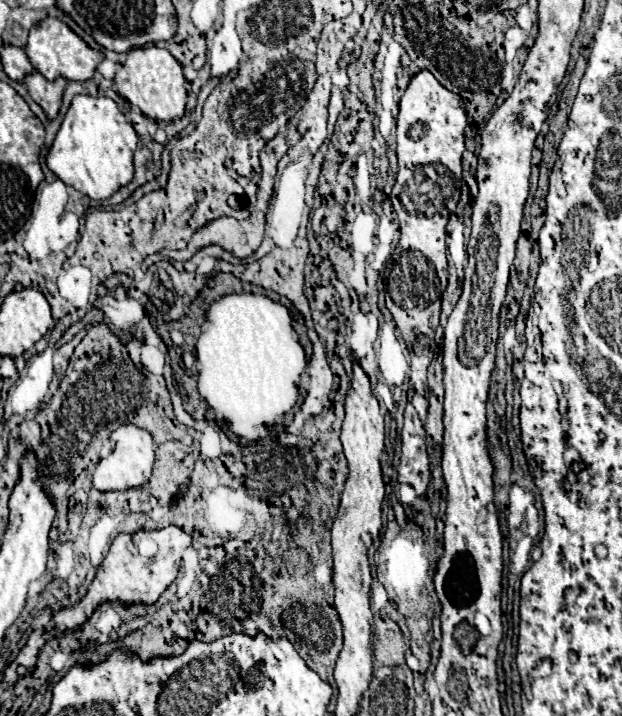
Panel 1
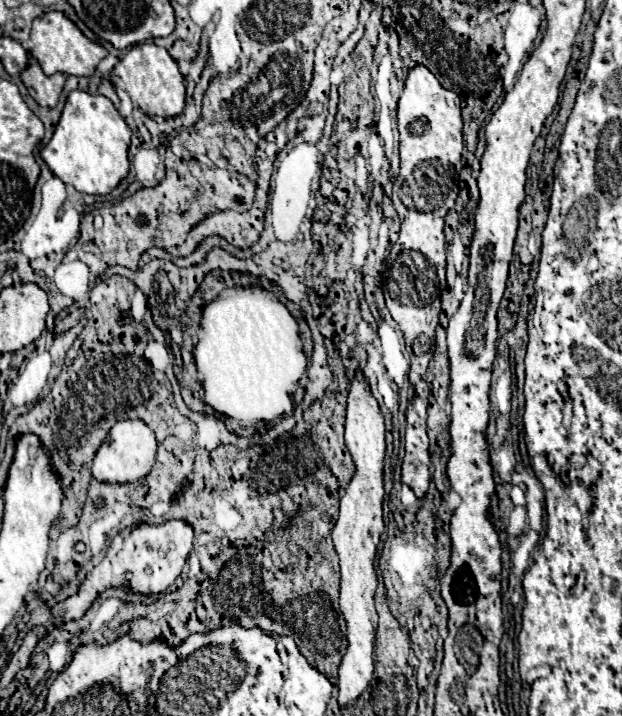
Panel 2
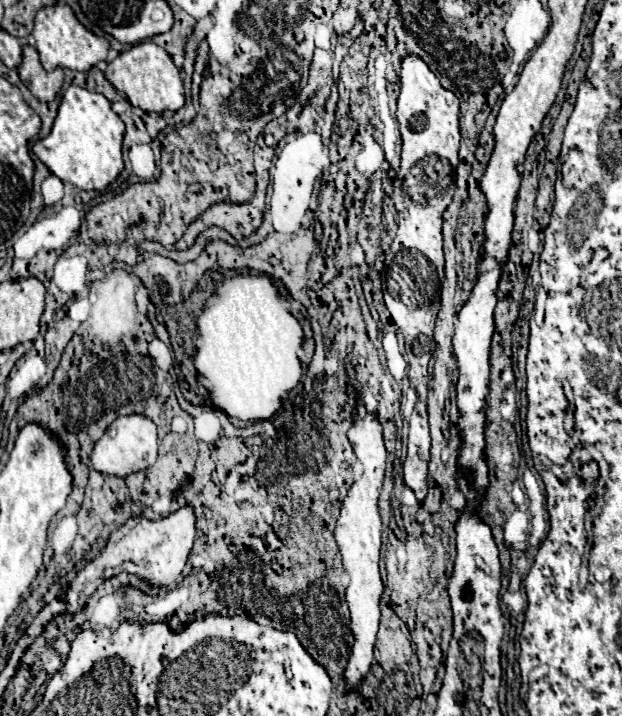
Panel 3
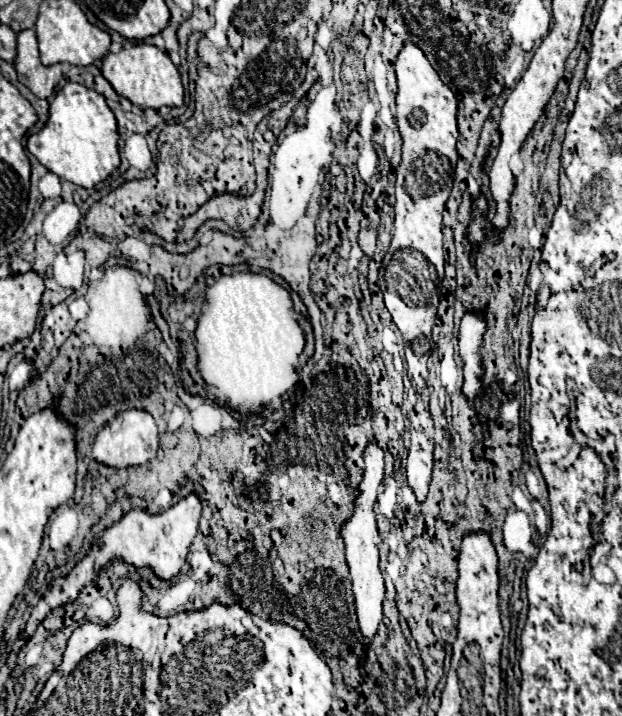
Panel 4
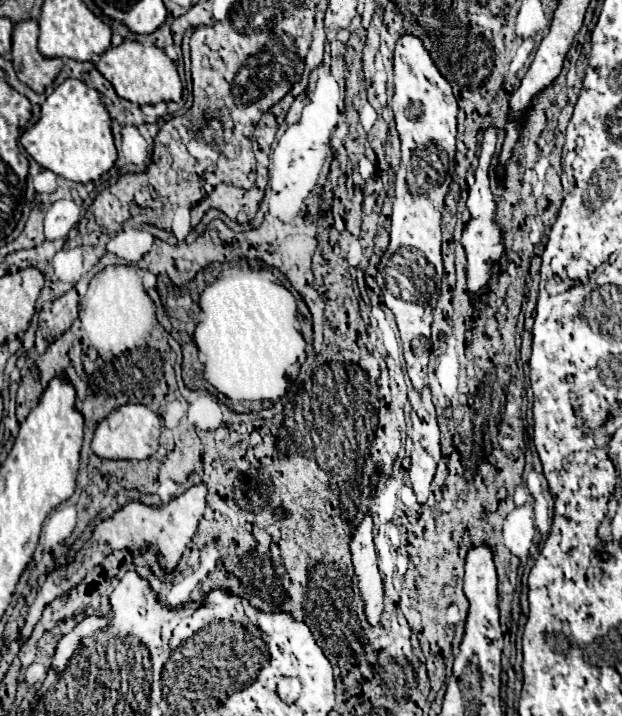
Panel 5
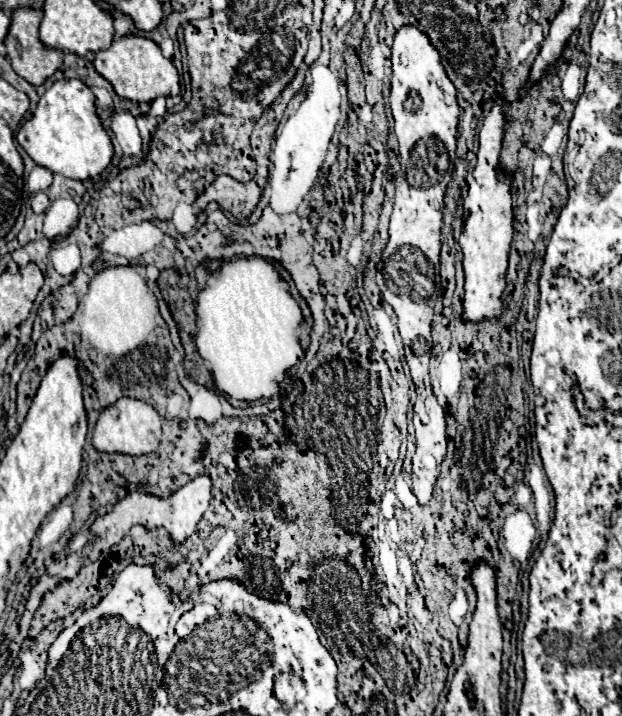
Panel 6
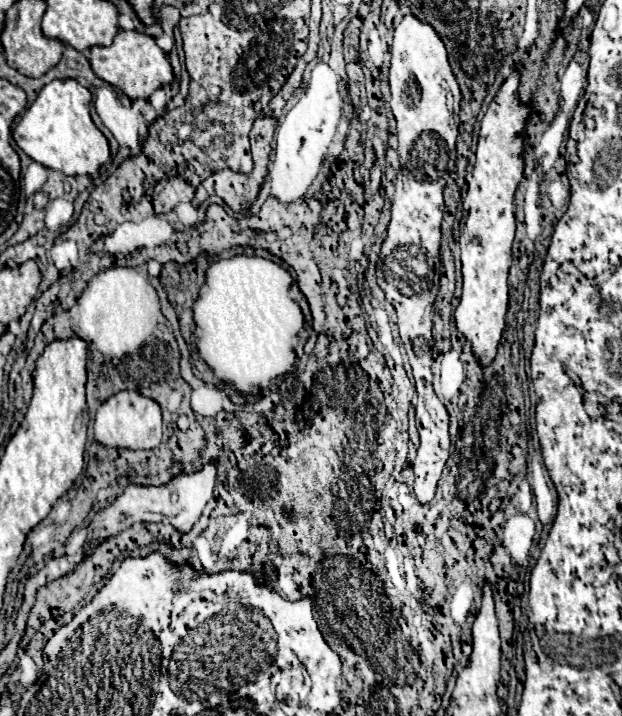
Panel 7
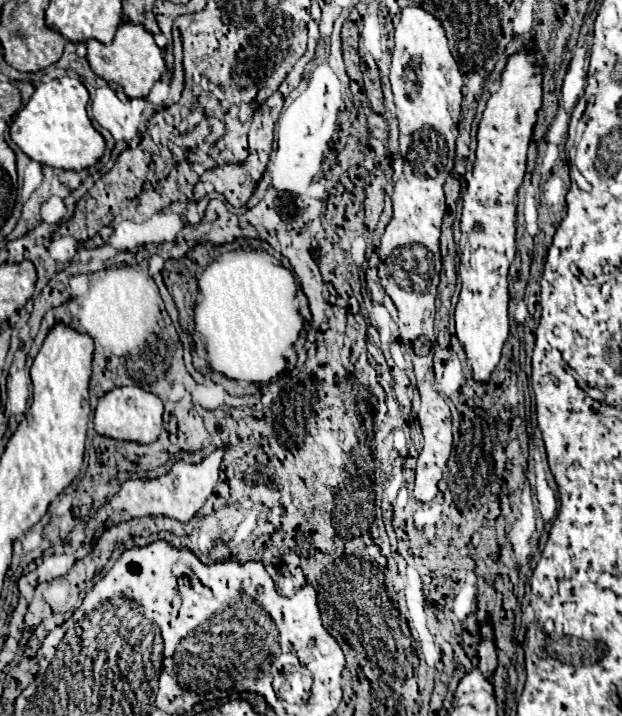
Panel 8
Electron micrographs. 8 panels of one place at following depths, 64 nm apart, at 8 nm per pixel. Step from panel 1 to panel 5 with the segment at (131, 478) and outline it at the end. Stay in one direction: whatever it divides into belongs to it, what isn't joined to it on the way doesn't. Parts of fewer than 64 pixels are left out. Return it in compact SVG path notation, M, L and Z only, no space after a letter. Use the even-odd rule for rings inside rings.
M124 404L100 420L92 438L92 450L96 456L110 460L144 460L158 450L158 438L160 418L142 404Z

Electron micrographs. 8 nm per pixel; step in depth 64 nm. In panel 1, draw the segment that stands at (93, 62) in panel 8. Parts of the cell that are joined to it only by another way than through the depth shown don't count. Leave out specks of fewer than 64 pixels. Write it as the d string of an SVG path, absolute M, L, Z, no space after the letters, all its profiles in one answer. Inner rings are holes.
M144 46L134 48L128 52L124 64L114 76L114 88L116 92L126 98L132 106L140 108L142 114L154 120L180 120L186 110L186 88L184 88L184 74L180 62L164 48L156 46Z

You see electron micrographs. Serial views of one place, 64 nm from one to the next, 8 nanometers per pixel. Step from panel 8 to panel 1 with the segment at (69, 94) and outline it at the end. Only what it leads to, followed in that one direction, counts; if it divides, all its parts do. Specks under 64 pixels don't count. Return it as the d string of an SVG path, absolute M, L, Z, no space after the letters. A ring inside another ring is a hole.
M78 94L72 98L54 144L46 154L46 164L64 184L94 200L104 200L132 180L132 154L136 140L132 124L124 118L112 98Z

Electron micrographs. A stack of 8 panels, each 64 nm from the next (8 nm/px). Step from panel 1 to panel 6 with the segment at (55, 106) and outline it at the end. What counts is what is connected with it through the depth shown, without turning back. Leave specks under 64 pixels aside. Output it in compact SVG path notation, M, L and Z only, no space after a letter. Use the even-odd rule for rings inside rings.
M20 6L12 12L10 20L12 20L10 30L8 30L8 36L4 40L8 60L10 60L10 64L12 64L12 68L18 76L28 80L30 84L42 84L48 76L52 76L62 66L64 52L58 50L58 48L48 48L46 44L42 44L42 40L38 36L38 26L40 26L40 20L42 20L40 8Z

